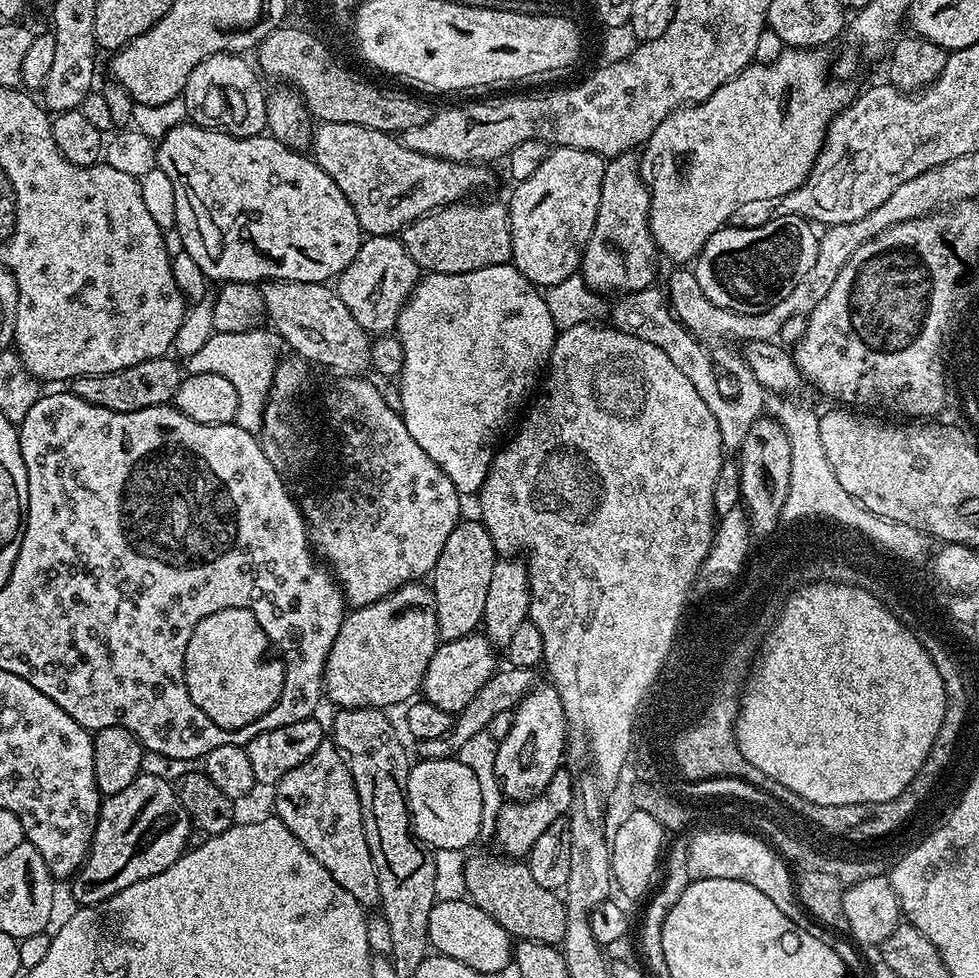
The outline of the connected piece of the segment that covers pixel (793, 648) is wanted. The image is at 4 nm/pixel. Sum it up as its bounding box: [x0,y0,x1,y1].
[736,582,948,806]

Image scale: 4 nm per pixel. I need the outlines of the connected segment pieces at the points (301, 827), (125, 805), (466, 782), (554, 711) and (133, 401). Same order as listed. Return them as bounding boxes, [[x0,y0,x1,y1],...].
[[274,742,379,910],[70,776,193,906],[406,758,482,852],[496,683,568,801],[70,356,182,412]]

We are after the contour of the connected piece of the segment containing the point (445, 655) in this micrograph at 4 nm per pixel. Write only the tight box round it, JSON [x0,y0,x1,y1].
[423,634,498,714]

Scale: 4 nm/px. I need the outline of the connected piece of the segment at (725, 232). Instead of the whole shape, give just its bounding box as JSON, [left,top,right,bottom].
[694,215,817,314]

